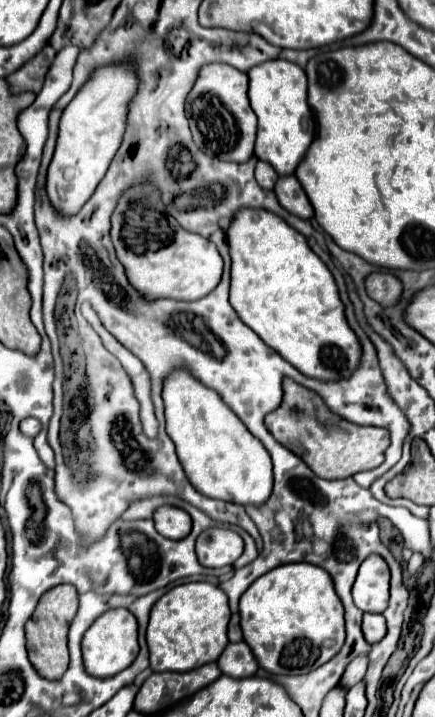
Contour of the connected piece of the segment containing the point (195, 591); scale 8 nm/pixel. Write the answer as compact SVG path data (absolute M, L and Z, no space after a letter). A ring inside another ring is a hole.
M183 583L169 589L151 609L147 625L147 647L153 671L191 671L217 661L227 641L231 611L227 595L211 583Z

